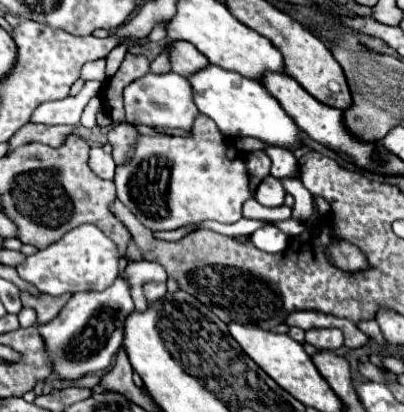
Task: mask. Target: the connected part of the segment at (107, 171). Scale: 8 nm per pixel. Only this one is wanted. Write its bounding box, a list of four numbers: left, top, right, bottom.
[89,147,115,179]

